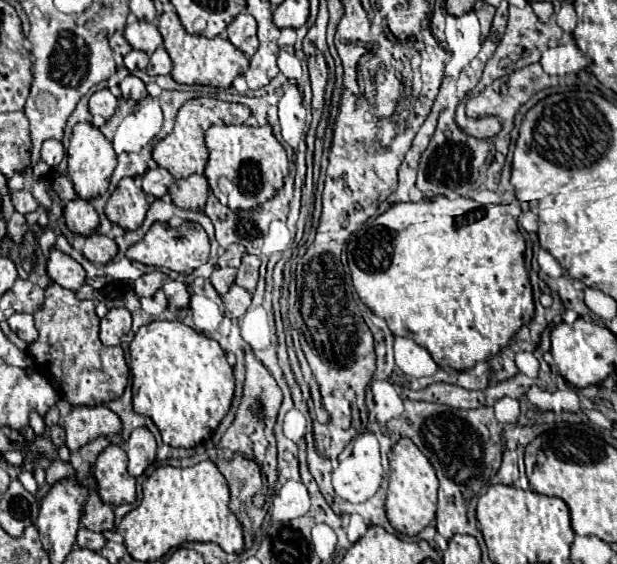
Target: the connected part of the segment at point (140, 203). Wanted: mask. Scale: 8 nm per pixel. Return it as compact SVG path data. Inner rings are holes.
M123 178L105 204L105 216L123 230L137 230L143 224L147 208L145 192L135 186L133 178Z

